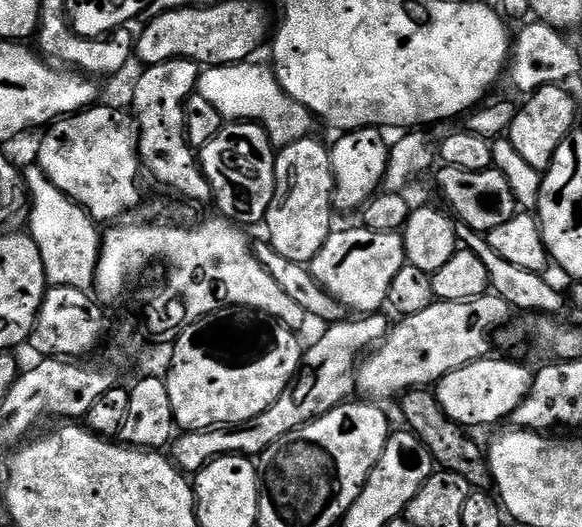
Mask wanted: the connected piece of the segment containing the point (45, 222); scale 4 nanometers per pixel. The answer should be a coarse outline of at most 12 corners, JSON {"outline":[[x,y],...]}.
{"outline":[[38,164],[29,233],[48,283],[90,291],[100,227]]}

